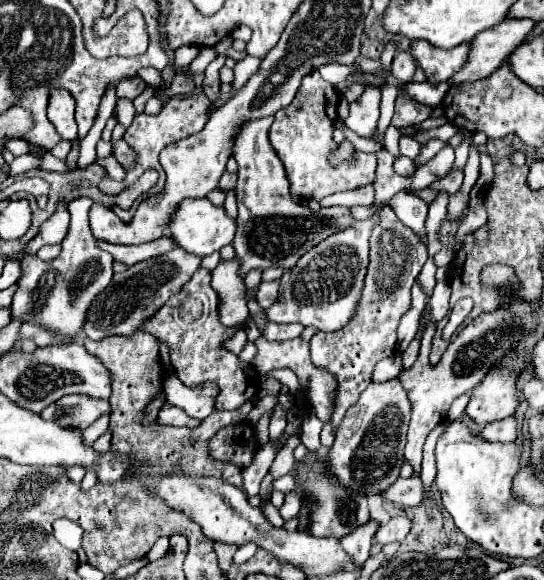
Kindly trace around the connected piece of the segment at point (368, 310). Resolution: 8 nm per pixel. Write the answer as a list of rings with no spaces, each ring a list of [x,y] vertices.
[[[384,208],[380,212],[380,224],[370,236],[370,266],[356,320],[338,332],[318,332],[310,340],[312,358],[318,358],[318,366],[336,378],[337,400],[331,419],[334,430],[340,425],[348,408],[358,401],[360,394],[372,382],[374,366],[382,358],[394,354],[396,328],[402,314],[410,308],[410,290],[424,262],[426,248],[420,242],[420,236],[404,226],[392,208]]]

